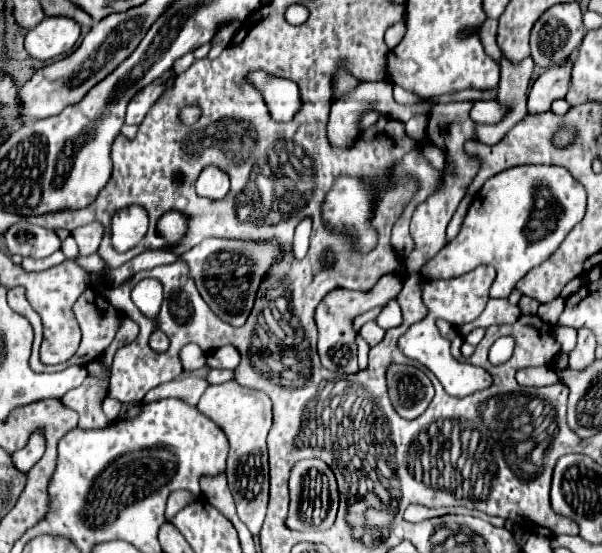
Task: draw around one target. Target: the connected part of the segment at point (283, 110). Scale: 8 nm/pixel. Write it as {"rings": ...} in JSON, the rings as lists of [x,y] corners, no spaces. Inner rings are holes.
{"rings":[[[254,70],[248,74],[254,88],[262,94],[268,114],[274,122],[290,122],[302,108],[302,98],[298,84],[286,78],[276,78],[264,70]]]}

